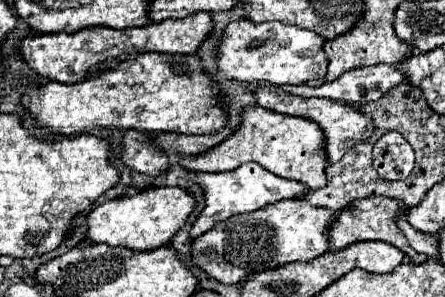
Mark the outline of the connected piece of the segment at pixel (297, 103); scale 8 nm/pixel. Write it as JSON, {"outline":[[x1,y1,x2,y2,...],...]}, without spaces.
{"outline":[[260,87,256,93,256,101,260,107,276,111,276,113,284,113,284,115,294,115,294,117,304,117,308,121,314,121,322,133,324,133,324,151,326,151,326,159,328,165,336,163,338,159,344,157,344,153,354,147,358,141,366,141,372,133,374,133,374,123,372,119,364,117,360,111,356,111,354,107,342,103,342,101,332,101,332,99,304,99,304,97,296,97,296,95,288,95,288,93,274,93,266,87]]}

